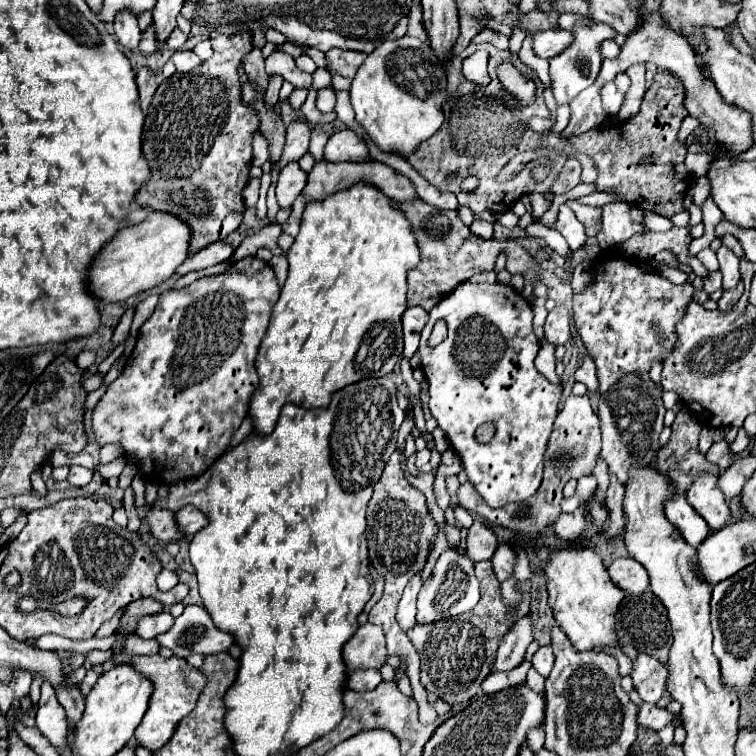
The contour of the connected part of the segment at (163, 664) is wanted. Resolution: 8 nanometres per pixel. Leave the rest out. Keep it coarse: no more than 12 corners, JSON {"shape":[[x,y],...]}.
{"shape":[[136,655],[152,681],[134,737],[156,751],[194,709],[206,677],[180,657]]}

